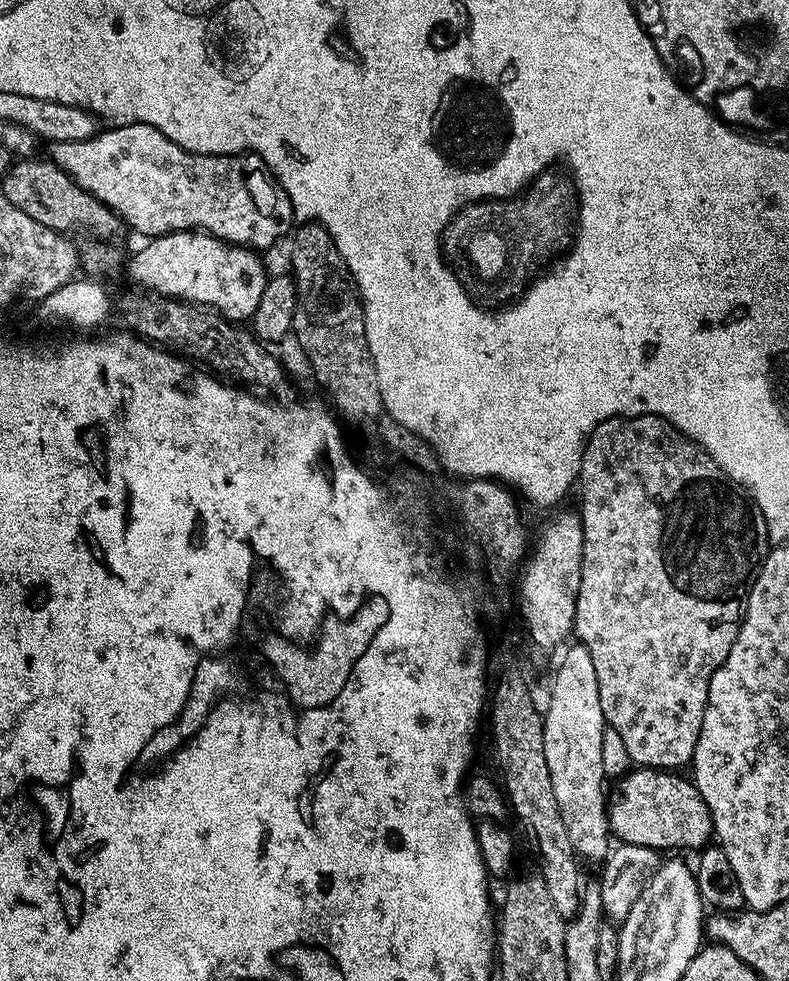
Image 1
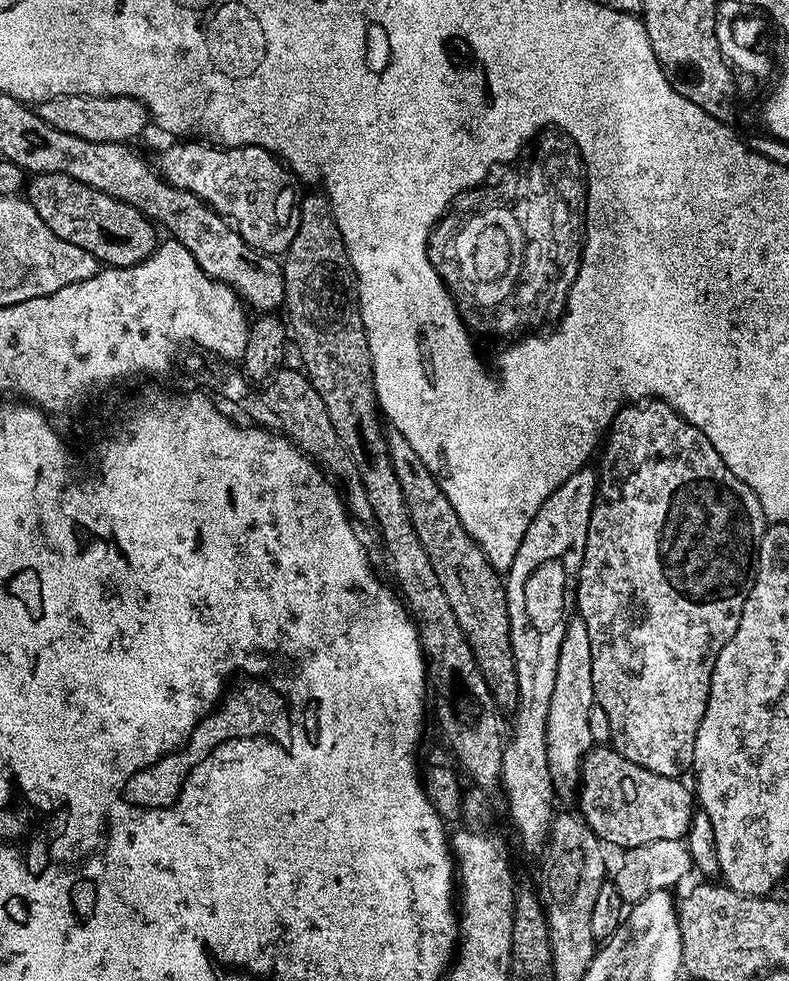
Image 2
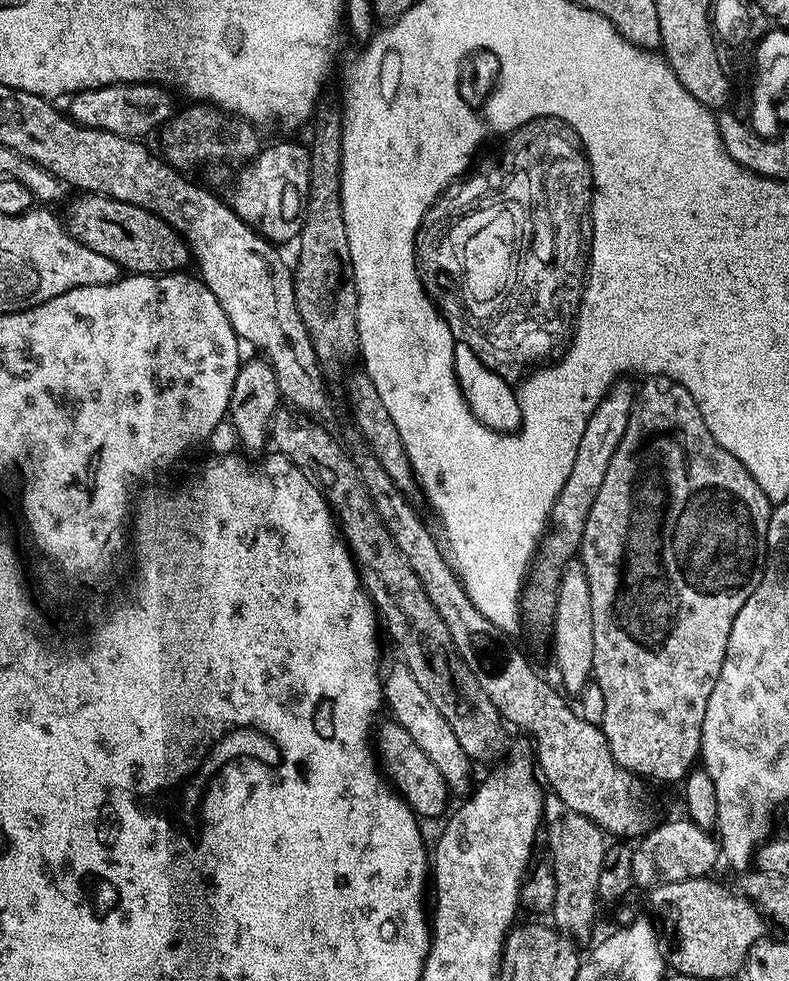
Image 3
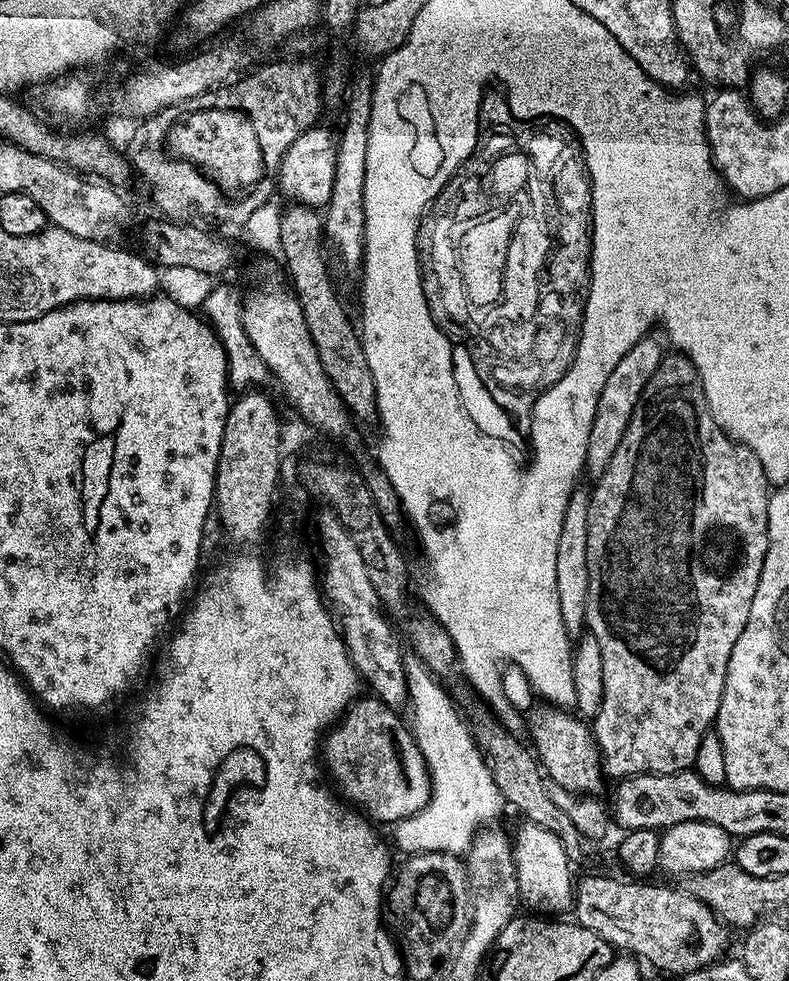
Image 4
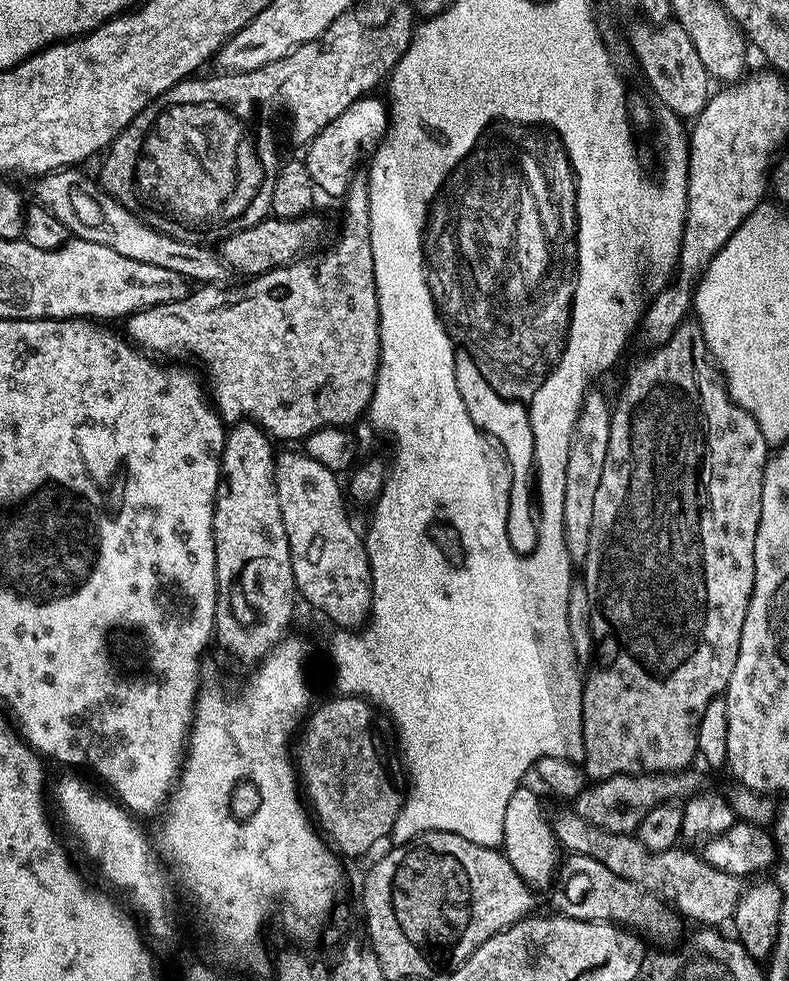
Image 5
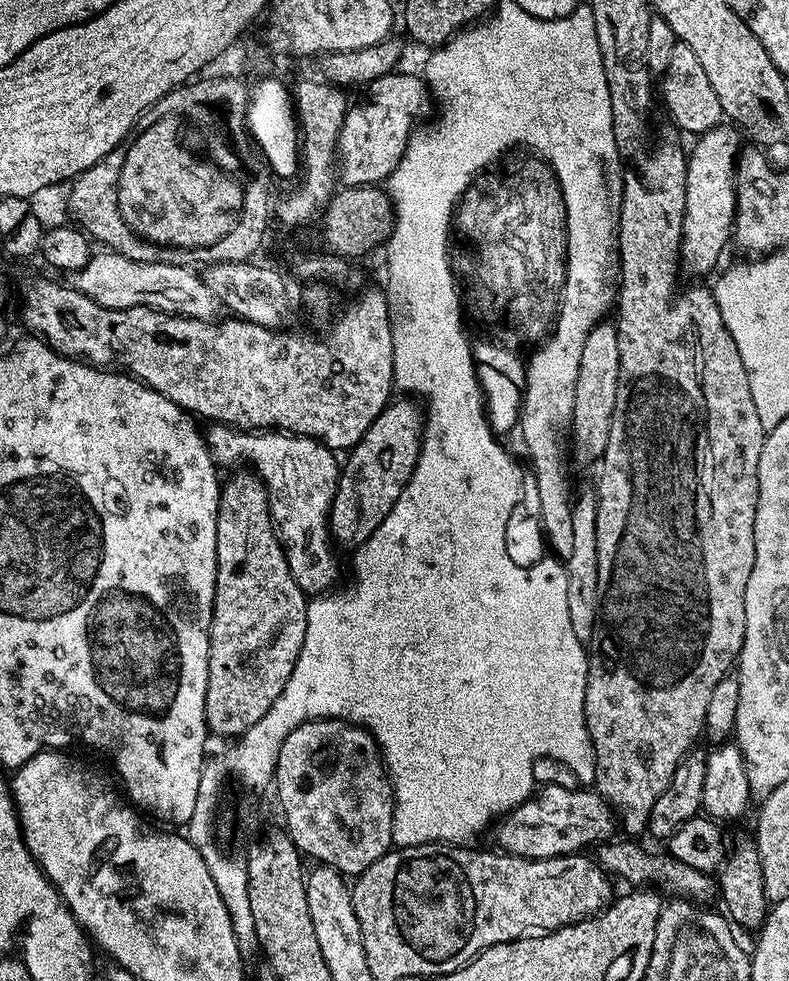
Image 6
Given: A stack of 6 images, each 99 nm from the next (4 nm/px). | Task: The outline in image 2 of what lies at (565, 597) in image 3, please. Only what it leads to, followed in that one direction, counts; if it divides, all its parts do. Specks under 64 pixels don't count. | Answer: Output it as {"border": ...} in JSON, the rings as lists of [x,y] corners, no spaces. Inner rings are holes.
{"border":[[[579,618],[568,621],[566,634],[562,638],[562,650],[558,654],[558,675],[554,681],[554,695],[550,697],[548,715],[548,765],[552,787],[557,793],[568,796],[577,791],[580,782],[580,767],[584,765],[584,755],[592,751],[594,741],[590,734],[590,710],[597,707],[594,694],[594,658],[590,654],[590,633],[586,631],[586,622]]]}

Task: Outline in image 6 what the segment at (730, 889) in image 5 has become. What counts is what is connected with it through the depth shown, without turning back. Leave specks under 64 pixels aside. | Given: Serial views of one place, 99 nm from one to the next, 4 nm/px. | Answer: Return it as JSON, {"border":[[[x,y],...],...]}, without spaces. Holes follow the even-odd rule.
{"border":[[[623,838],[624,840],[609,839],[601,843],[595,849],[594,859],[609,877],[617,878],[621,876],[628,886],[651,886],[661,893],[667,894],[672,898],[681,900],[690,900],[693,902],[708,902],[711,896],[714,896],[714,880],[709,873],[694,870],[694,866],[686,866],[686,862],[678,862],[673,856],[661,854],[655,856],[632,838]]]}

